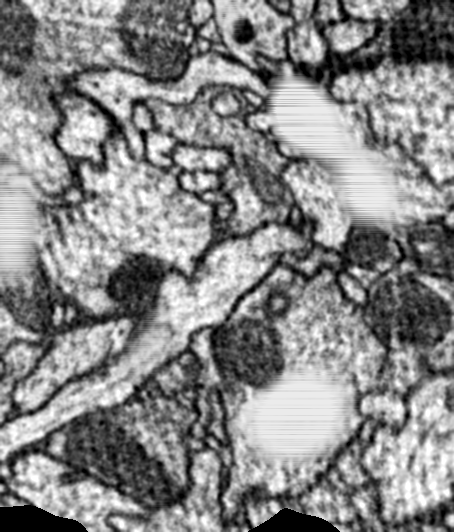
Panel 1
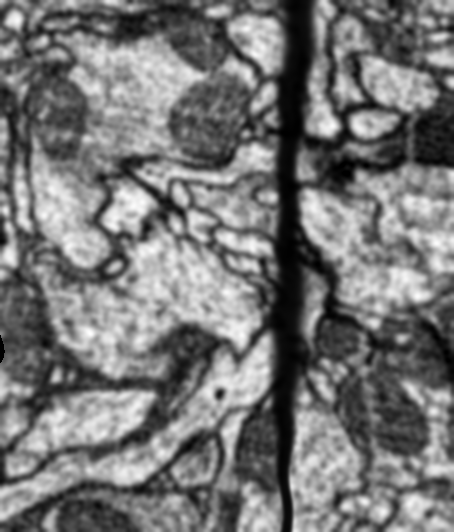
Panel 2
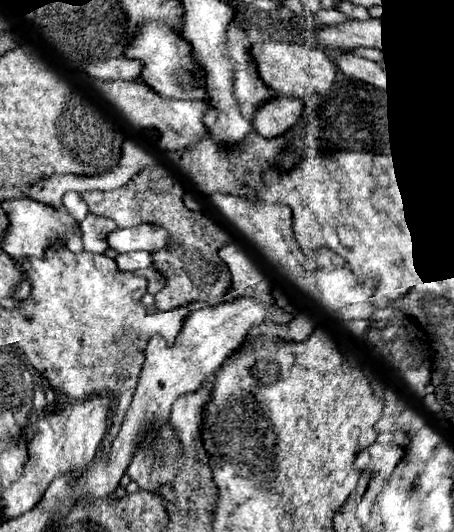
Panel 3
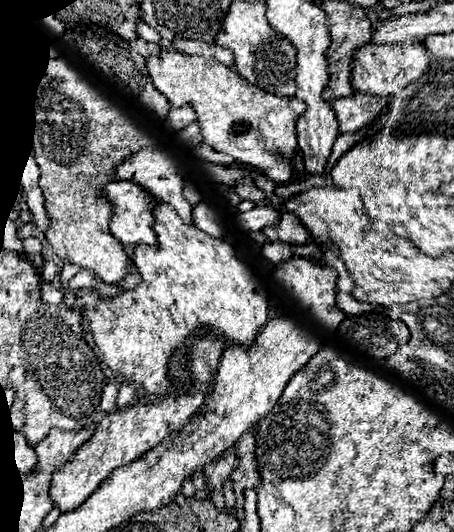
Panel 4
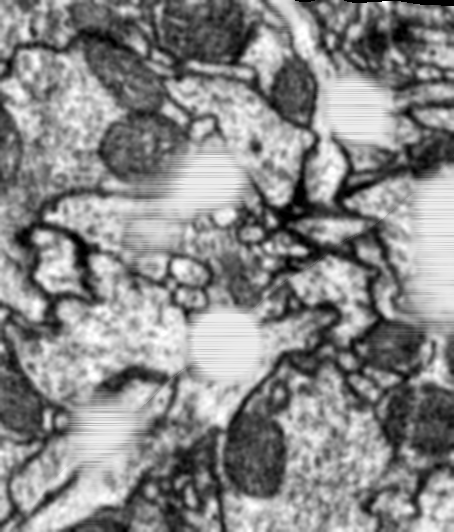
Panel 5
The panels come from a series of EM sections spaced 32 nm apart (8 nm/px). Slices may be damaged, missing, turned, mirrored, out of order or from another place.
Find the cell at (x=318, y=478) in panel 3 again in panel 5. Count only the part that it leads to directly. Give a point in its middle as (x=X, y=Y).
(x=294, y=476)

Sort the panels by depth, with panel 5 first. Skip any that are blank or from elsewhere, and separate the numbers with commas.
5, 4, 1, 2, 3

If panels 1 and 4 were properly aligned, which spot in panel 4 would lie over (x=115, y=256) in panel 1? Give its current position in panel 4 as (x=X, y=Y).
(x=182, y=331)

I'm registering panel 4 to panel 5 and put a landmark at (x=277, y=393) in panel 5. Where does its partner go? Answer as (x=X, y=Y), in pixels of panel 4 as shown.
(x=322, y=373)

